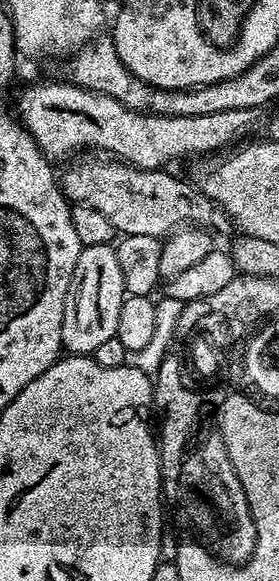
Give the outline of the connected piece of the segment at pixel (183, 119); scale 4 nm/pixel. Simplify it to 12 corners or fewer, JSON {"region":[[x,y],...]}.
{"region":[[72,82],[33,84],[20,123],[54,161],[80,148],[137,168],[244,141],[256,108],[131,110]]}

